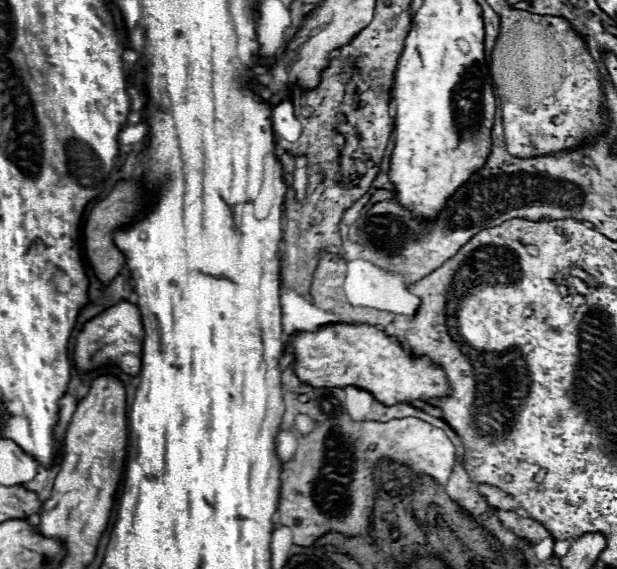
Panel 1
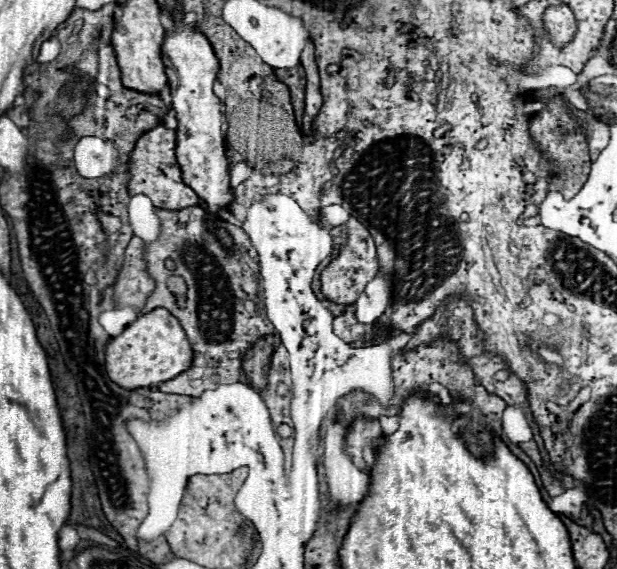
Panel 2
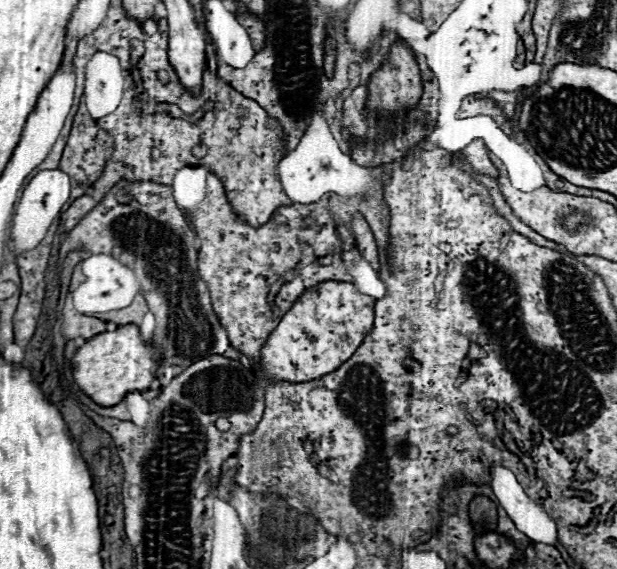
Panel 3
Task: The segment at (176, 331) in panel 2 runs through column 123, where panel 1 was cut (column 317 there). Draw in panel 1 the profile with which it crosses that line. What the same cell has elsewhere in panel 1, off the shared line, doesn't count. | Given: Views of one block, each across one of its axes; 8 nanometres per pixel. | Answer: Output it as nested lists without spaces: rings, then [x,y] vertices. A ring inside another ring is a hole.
[[[328,324],[320,328],[318,332],[298,332],[296,338],[292,340],[294,346],[294,374],[300,378],[300,382],[306,382],[316,388],[344,388],[344,386],[356,386],[364,388],[366,392],[374,394],[374,400],[380,400],[384,406],[394,406],[394,404],[412,404],[414,400],[420,402],[430,402],[436,398],[444,398],[452,394],[452,388],[448,384],[446,372],[432,364],[426,356],[414,356],[404,352],[404,348],[396,342],[390,340],[380,328],[370,326],[370,324]]]

